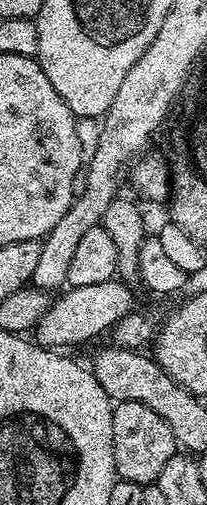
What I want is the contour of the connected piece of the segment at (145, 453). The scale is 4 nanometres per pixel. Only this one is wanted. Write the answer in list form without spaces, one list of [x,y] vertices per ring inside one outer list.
[[[118,402],[112,407],[113,414],[113,462],[115,474],[120,480],[137,484],[154,484],[159,479],[165,462],[177,454],[173,430],[161,414],[141,406],[141,402]]]

